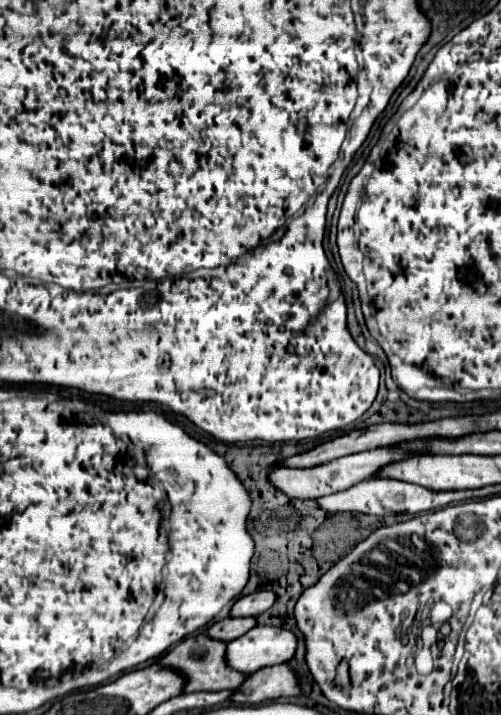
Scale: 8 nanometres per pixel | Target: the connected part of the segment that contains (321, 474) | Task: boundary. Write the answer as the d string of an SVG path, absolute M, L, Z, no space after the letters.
M377 448L377 450L371 450L371 452L359 452L359 454L349 454L349 456L343 456L343 458L337 458L337 460L331 460L327 464L321 464L321 466L313 466L313 468L277 468L269 474L269 480L273 482L273 486L277 490L281 490L283 494L291 496L291 498L323 498L327 494L333 494L333 492L341 492L341 490L347 490L349 486L361 482L361 480L367 480L367 478L373 478L377 474L377 470L393 464L393 462L399 462L399 460L405 460L405 458L413 458L413 456L419 456L419 454L401 454L401 450L391 450L391 448Z

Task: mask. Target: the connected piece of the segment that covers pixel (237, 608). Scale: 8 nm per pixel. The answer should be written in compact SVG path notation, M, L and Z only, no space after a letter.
M257 590L253 594L247 594L243 598L239 598L233 608L231 608L231 616L239 618L239 616L259 616L265 610L269 610L277 600L277 594L273 590Z

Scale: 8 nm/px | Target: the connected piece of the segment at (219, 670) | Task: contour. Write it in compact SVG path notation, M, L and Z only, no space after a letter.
M195 632L181 640L173 650L169 650L165 656L161 656L157 662L163 666L171 666L179 670L189 682L185 686L185 692L199 692L199 690L235 690L245 682L245 674L233 670L225 660L225 642L215 642L215 638L209 638L207 632Z

